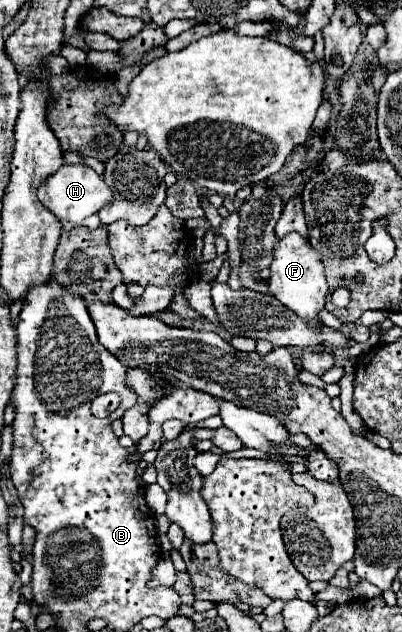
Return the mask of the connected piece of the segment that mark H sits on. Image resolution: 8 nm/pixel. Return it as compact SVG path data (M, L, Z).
M80 164L80 166L62 166L56 174L52 174L38 188L38 198L60 222L70 222L76 228L82 226L82 222L88 216L98 214L104 206L108 206L112 202L112 192L90 166Z

